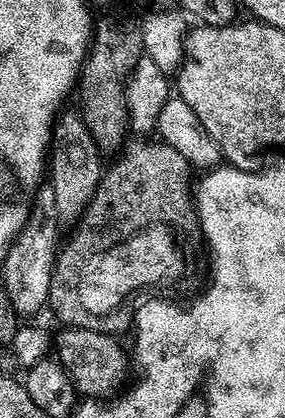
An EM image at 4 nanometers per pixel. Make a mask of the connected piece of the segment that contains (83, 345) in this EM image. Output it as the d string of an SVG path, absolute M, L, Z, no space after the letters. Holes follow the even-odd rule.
M63 327L58 337L54 336L52 348L59 364L65 368L75 389L86 398L114 398L127 383L126 371L132 364L128 352L117 344L113 335L94 329ZM122 384L122 385L121 385ZM119 387L119 388L118 388ZM83 392L83 393L82 393Z

